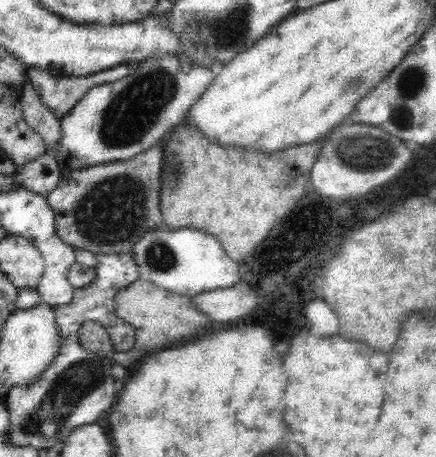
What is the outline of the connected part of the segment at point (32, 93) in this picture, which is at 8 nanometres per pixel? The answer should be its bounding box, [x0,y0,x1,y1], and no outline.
[20,80,61,155]

